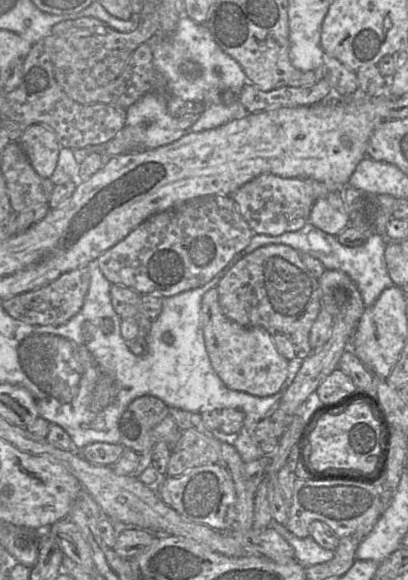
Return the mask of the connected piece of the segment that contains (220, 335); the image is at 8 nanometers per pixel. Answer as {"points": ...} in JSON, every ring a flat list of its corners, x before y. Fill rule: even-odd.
{"points":[[216,287,202,298,201,327,211,364,228,388,258,397,271,396,281,390,288,376,289,360,279,353,266,329,242,326,230,320,221,309]]}

